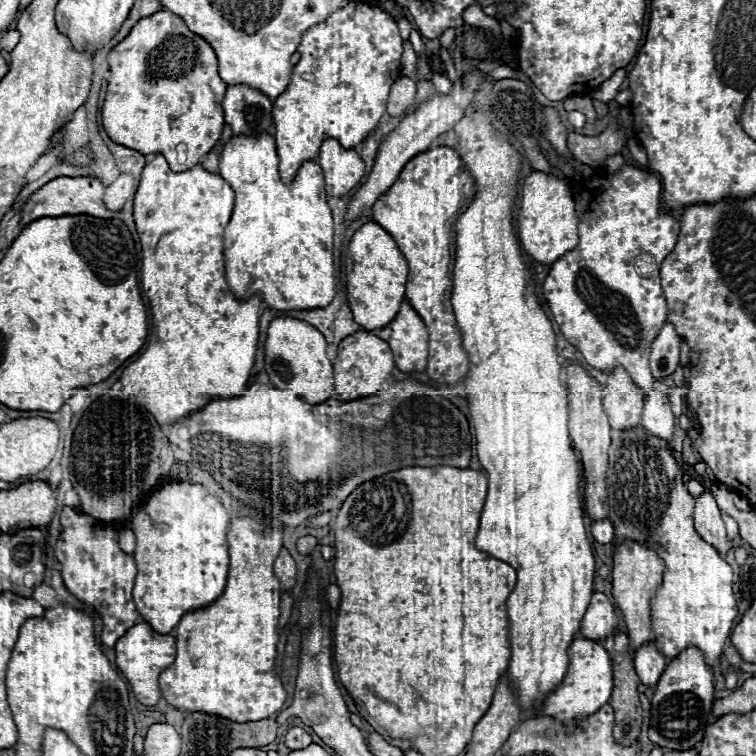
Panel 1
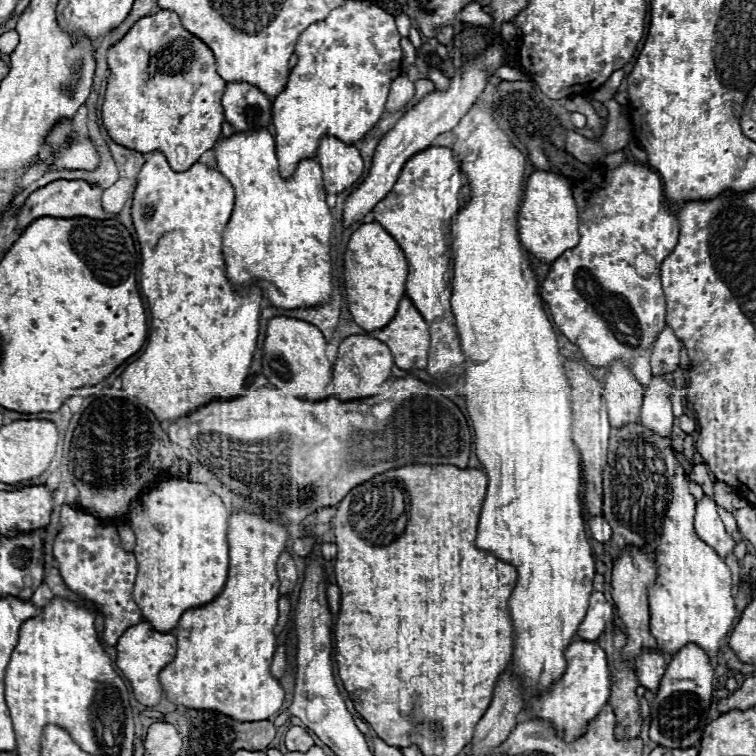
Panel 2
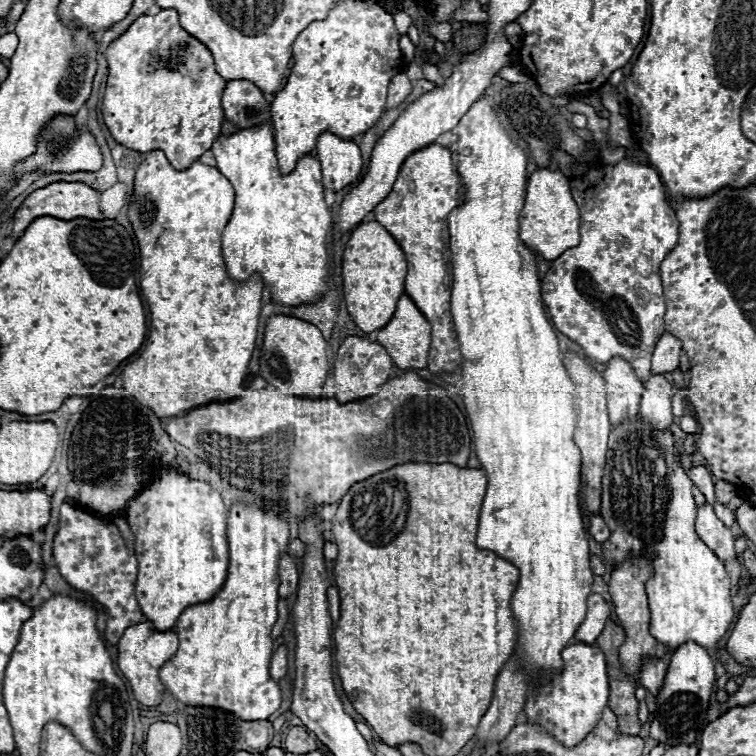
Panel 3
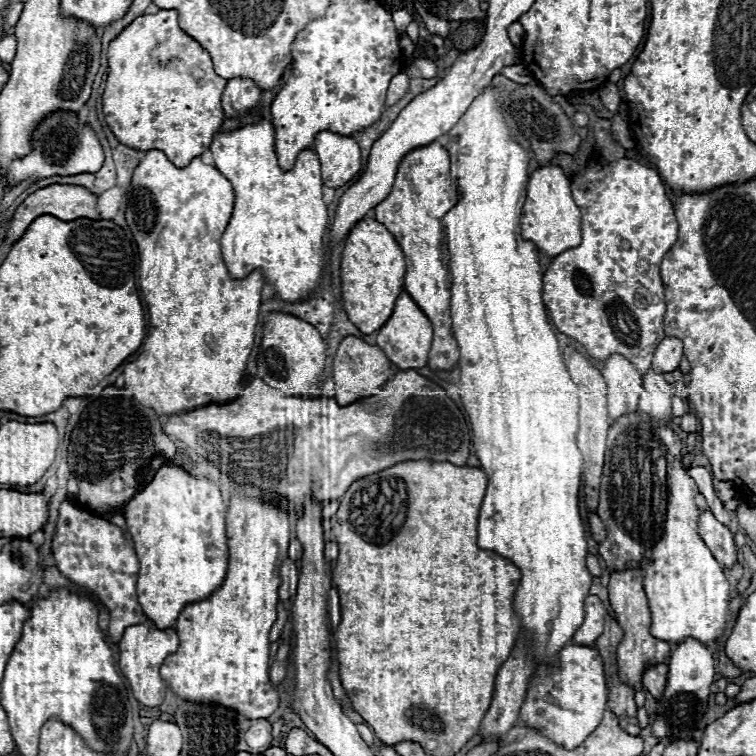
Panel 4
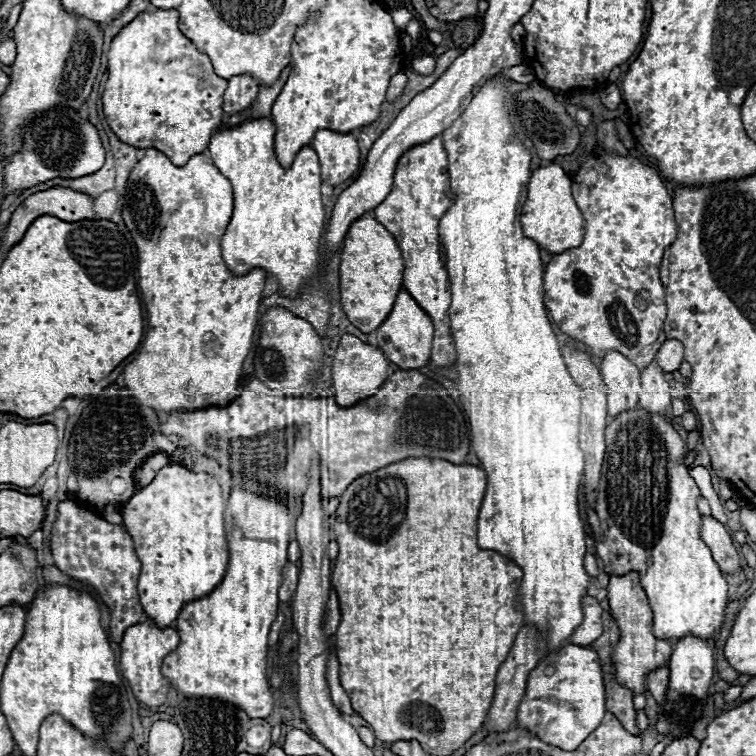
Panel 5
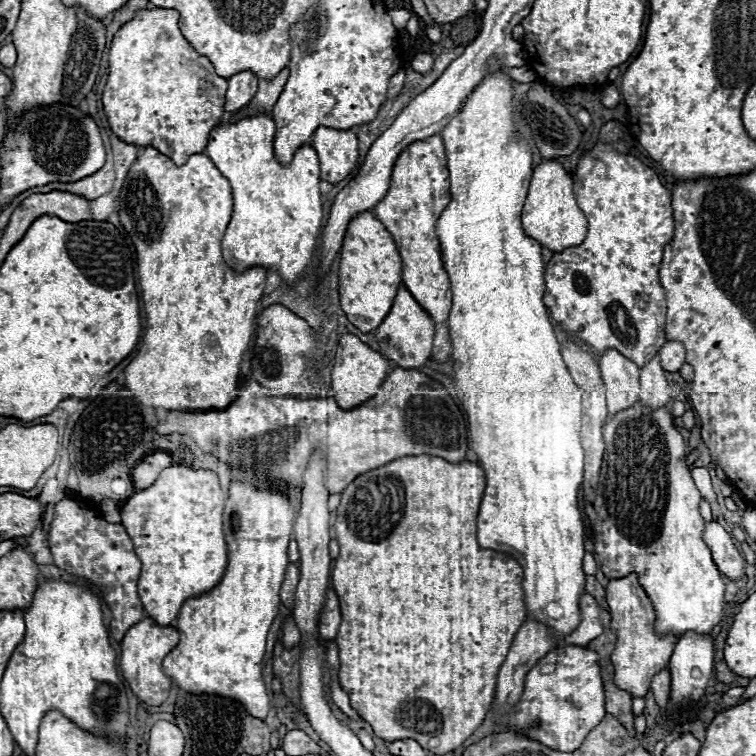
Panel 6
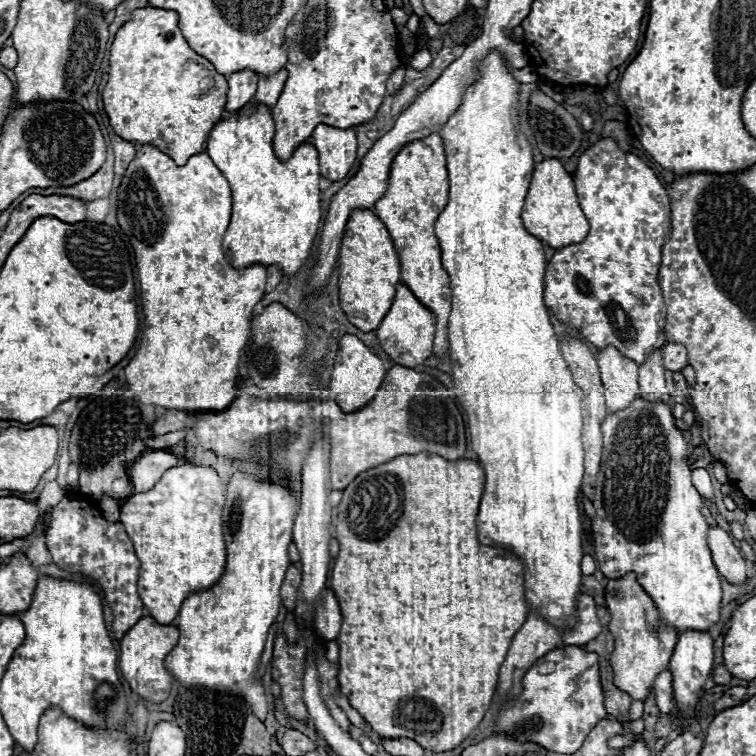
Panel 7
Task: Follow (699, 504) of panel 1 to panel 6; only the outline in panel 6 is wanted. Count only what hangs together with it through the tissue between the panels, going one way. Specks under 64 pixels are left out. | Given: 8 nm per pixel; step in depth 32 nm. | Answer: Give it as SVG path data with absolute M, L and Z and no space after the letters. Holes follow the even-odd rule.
M706 522L704 540L712 550L712 558L720 574L724 574L730 580L742 580L746 572L746 566L744 566L746 562L736 550L732 536L718 522Z

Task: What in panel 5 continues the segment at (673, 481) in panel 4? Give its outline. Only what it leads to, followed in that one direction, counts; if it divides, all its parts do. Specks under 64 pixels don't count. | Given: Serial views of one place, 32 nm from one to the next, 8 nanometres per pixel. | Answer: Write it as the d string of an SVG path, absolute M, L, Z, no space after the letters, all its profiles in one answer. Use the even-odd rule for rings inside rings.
M636 406L634 410L626 410L620 412L618 416L614 416L610 420L610 424L606 426L606 456L604 456L604 466L602 466L602 478L600 478L600 486L598 486L598 498L596 498L596 514L600 518L600 530L602 536L596 540L596 556L598 560L604 564L604 572L608 576L624 576L628 572L638 572L640 574L640 584L646 590L648 598L650 598L650 606L654 610L654 636L658 638L672 638L672 640L680 640L686 634L694 634L698 638L712 638L714 632L722 626L724 622L724 610L726 610L726 592L728 592L728 584L724 580L724 574L720 572L718 564L712 560L710 548L702 542L700 538L700 528L702 528L702 516L698 512L698 486L694 484L692 476L688 474L688 466L684 464L684 456L686 456L686 444L680 438L680 434L672 428L670 418L666 414L652 414L640 406Z

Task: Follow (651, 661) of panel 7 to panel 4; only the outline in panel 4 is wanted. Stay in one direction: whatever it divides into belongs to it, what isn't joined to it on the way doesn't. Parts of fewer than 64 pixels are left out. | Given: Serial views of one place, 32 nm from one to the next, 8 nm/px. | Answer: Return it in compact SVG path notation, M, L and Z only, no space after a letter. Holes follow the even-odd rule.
M634 568L634 570L626 570L626 572L614 572L610 576L610 584L608 584L608 596L610 596L610 606L614 610L614 616L624 632L618 648L616 648L616 662L618 662L618 676L620 682L632 686L636 692L644 690L642 686L642 676L648 668L666 662L666 658L672 652L672 646L668 642L660 642L650 634L650 624L652 624L652 616L650 616L650 608L648 608L648 600L646 600L646 592L642 588L642 576L644 572Z

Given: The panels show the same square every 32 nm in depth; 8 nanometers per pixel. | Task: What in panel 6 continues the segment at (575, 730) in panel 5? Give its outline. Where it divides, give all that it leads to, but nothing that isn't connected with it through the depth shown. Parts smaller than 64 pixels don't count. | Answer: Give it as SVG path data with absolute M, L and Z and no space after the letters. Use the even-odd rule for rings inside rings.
M558 646L540 658L526 674L524 692L514 710L504 718L504 726L506 730L514 730L552 750L574 752L604 716L604 688L598 654L582 646Z

